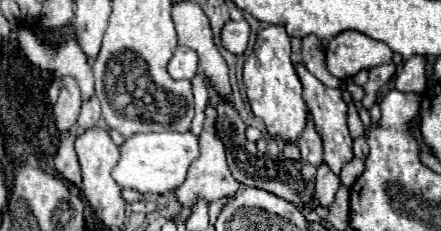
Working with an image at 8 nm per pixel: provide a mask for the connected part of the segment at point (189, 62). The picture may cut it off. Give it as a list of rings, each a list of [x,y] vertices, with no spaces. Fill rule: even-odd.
[[[178,46],[168,62],[168,74],[174,80],[190,80],[198,72],[198,56],[190,48]]]

